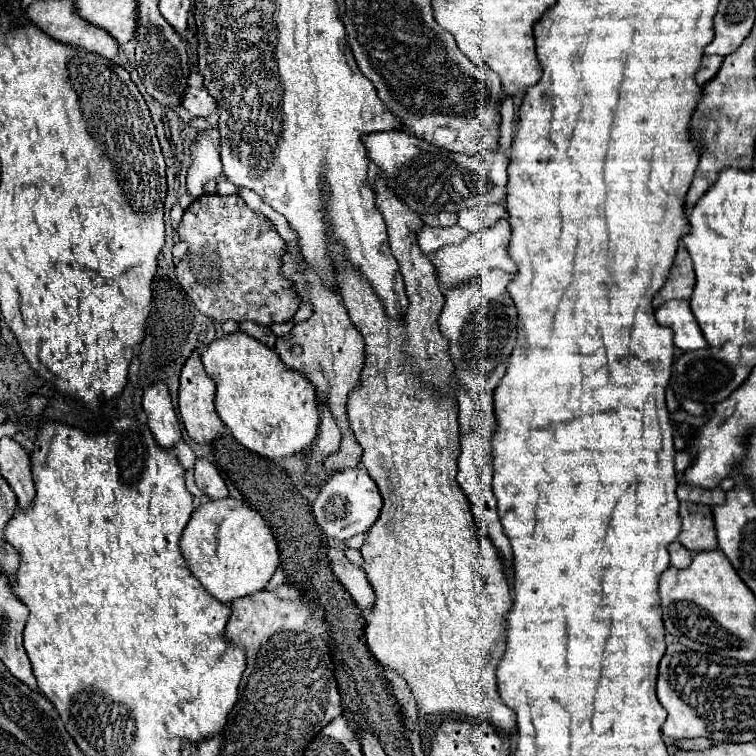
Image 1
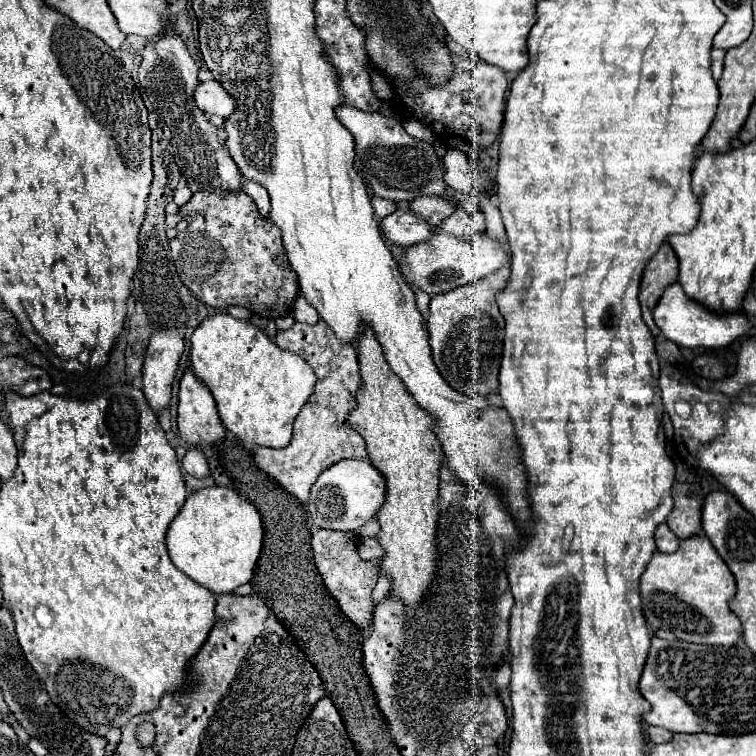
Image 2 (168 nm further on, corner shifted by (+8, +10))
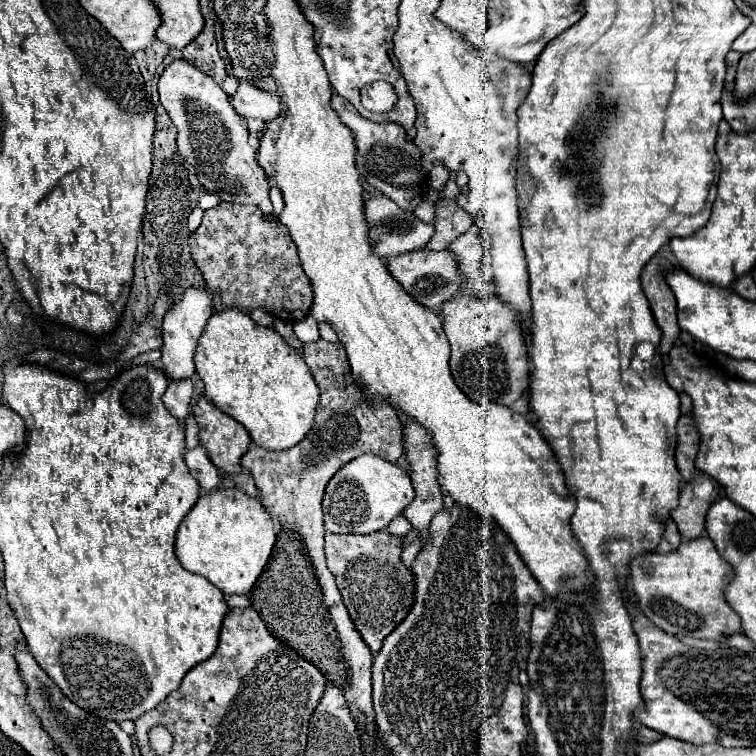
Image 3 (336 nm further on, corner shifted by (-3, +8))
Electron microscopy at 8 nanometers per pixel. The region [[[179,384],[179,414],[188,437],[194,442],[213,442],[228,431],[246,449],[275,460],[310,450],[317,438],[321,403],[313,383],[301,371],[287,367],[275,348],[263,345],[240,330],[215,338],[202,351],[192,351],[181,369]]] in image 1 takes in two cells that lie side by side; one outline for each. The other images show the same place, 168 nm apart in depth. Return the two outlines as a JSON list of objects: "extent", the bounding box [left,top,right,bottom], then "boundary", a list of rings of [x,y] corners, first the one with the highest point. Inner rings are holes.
[{"extent":[201,330,320,460],"boundary":[[[238,330],[215,338],[201,351],[201,361],[215,382],[216,411],[240,445],[272,460],[310,450],[320,429],[316,388],[301,371],[287,367],[275,348]]]},{"extent":[179,350,227,444],"boundary":[[[194,350],[185,361],[179,377],[179,414],[183,425],[194,442],[204,444],[213,442],[220,435],[227,433],[227,428],[216,411],[214,400],[216,394],[215,382],[207,375],[201,361],[201,351]]]}]

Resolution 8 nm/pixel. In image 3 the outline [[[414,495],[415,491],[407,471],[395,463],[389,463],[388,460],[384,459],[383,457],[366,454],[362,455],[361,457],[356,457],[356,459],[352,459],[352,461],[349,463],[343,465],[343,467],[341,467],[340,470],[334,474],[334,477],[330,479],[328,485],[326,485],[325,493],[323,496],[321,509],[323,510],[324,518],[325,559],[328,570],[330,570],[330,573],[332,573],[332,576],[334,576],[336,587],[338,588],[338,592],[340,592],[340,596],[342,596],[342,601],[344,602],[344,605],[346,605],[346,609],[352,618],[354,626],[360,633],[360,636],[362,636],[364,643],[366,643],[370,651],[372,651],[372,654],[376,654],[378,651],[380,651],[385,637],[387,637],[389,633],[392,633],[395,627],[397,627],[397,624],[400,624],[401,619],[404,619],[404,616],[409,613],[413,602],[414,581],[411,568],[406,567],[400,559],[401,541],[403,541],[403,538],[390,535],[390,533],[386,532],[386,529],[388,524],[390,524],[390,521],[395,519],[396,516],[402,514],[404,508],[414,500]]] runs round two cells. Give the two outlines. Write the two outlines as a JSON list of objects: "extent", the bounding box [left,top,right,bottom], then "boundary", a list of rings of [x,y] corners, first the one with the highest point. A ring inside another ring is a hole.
[{"extent":[321,454,414,535],"boundary":[[[372,454],[356,457],[343,465],[326,485],[321,504],[325,532],[368,535],[386,530],[390,521],[414,500],[414,495],[411,479],[402,467]]]},{"extent":[325,530,414,654],"boundary":[[[386,530],[368,535],[325,532],[325,559],[328,570],[334,576],[336,587],[354,626],[372,654],[380,651],[385,637],[392,633],[397,624],[400,624],[401,619],[409,613],[413,602],[414,581],[411,568],[406,567],[400,559],[401,541],[403,538],[394,537]]]}]

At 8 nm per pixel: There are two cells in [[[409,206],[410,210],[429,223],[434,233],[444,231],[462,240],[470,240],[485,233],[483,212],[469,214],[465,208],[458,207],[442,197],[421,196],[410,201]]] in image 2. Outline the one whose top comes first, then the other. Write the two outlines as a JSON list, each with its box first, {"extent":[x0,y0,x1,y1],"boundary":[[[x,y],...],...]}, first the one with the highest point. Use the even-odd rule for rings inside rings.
[{"extent":[410,196,458,233],"boundary":[[[421,196],[410,201],[410,210],[423,217],[434,233],[440,232],[440,225],[445,218],[453,215],[458,206],[452,204],[450,200],[442,199],[438,196]]]},{"extent":[440,207,485,240],"boundary":[[[458,207],[453,215],[445,218],[440,225],[440,231],[457,237],[457,239],[470,240],[478,234],[485,233],[485,216],[483,212],[469,214],[465,208]]]}]

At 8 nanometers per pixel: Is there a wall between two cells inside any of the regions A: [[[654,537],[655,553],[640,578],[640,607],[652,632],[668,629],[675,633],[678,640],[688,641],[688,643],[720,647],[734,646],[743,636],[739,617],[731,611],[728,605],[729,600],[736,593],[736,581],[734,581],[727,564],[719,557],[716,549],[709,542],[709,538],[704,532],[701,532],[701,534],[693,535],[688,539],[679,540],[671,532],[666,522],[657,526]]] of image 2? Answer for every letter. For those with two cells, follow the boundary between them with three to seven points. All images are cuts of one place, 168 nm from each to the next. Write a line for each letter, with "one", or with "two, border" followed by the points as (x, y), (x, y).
A: two, border (680, 540), (678, 546), (672, 552), (665, 553), (655, 550)

